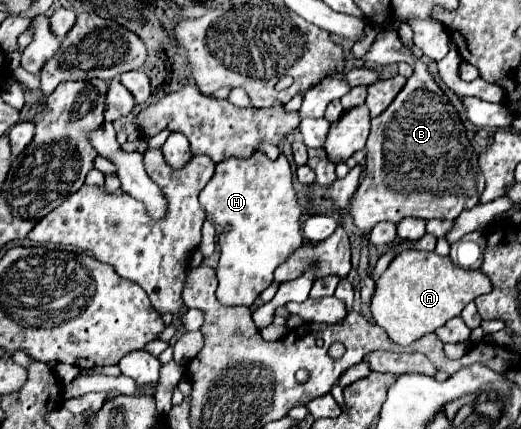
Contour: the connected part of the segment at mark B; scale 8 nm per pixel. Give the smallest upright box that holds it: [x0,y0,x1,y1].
[350,29,482,249]

